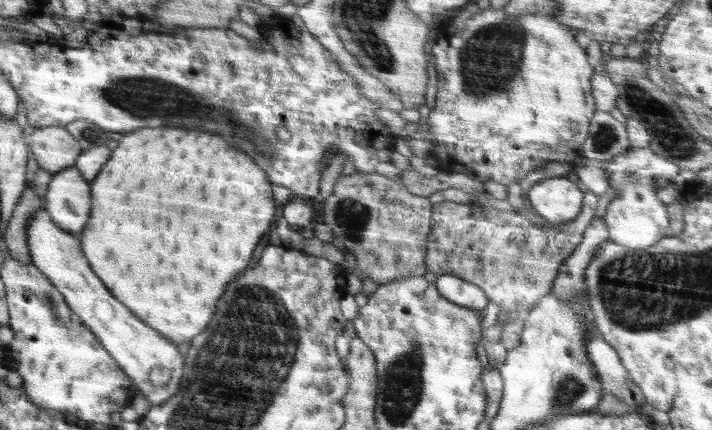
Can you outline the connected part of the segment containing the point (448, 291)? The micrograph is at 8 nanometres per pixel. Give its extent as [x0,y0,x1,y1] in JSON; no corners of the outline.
[435,274,488,311]

